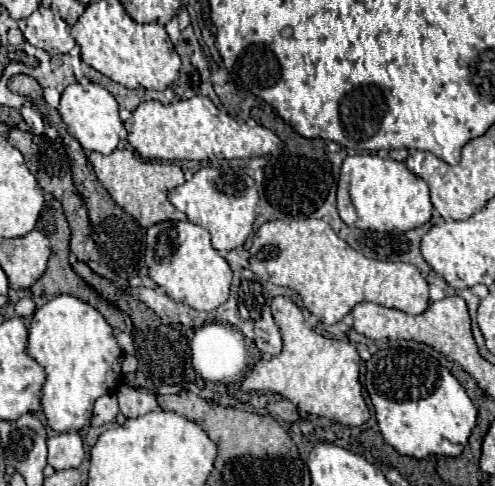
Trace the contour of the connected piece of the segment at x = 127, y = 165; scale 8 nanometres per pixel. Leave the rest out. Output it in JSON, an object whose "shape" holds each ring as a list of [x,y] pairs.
{"shape":[[[115,150],[109,156],[91,152],[89,162],[93,164],[93,170],[95,170],[99,182],[107,188],[107,192],[117,202],[117,206],[121,206],[127,214],[131,214],[143,228],[149,228],[149,226],[153,226],[157,222],[165,222],[165,220],[185,220],[187,218],[167,200],[169,188],[181,186],[185,182],[181,166],[177,162],[143,160],[131,150]]]}

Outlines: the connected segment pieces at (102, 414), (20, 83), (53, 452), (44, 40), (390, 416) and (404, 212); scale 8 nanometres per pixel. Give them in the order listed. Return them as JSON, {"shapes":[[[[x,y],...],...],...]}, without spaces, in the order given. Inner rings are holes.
{"shapes":[[[[107,394],[107,396],[101,396],[97,398],[95,402],[95,408],[93,408],[93,420],[91,424],[93,426],[103,426],[103,424],[109,424],[117,418],[119,414],[119,406],[117,406],[117,398],[113,394]]],[[[25,74],[13,76],[9,82],[9,88],[11,88],[11,92],[17,92],[17,94],[29,98],[31,102],[39,102],[43,98],[43,88],[39,86],[39,82]]],[[[63,432],[51,436],[47,440],[47,448],[49,448],[49,464],[55,470],[79,468],[85,458],[83,438],[77,432]]],[[[39,6],[25,22],[24,38],[49,54],[66,54],[75,46],[65,20],[51,8]]],[[[405,342],[397,348],[375,352],[367,360],[367,392],[375,408],[375,416],[383,440],[399,454],[425,458],[429,454],[459,456],[475,428],[477,408],[455,380],[455,376],[439,364],[439,354],[421,342]],[[441,438],[451,444],[441,444]]],[[[365,153],[353,154],[343,160],[337,186],[337,210],[341,220],[351,228],[403,233],[429,222],[433,204],[429,200],[429,186],[425,180],[409,172],[403,162]]]]}

